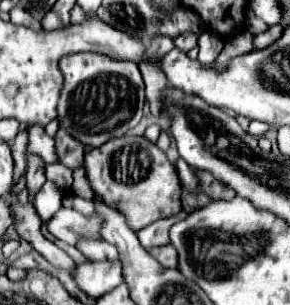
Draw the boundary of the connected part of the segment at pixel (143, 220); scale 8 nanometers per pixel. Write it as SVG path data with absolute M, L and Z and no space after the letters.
M120 136L108 140L104 146L88 148L84 168L94 196L108 208L118 210L132 230L140 230L182 210L180 180L174 166L168 162L166 154L144 136Z

